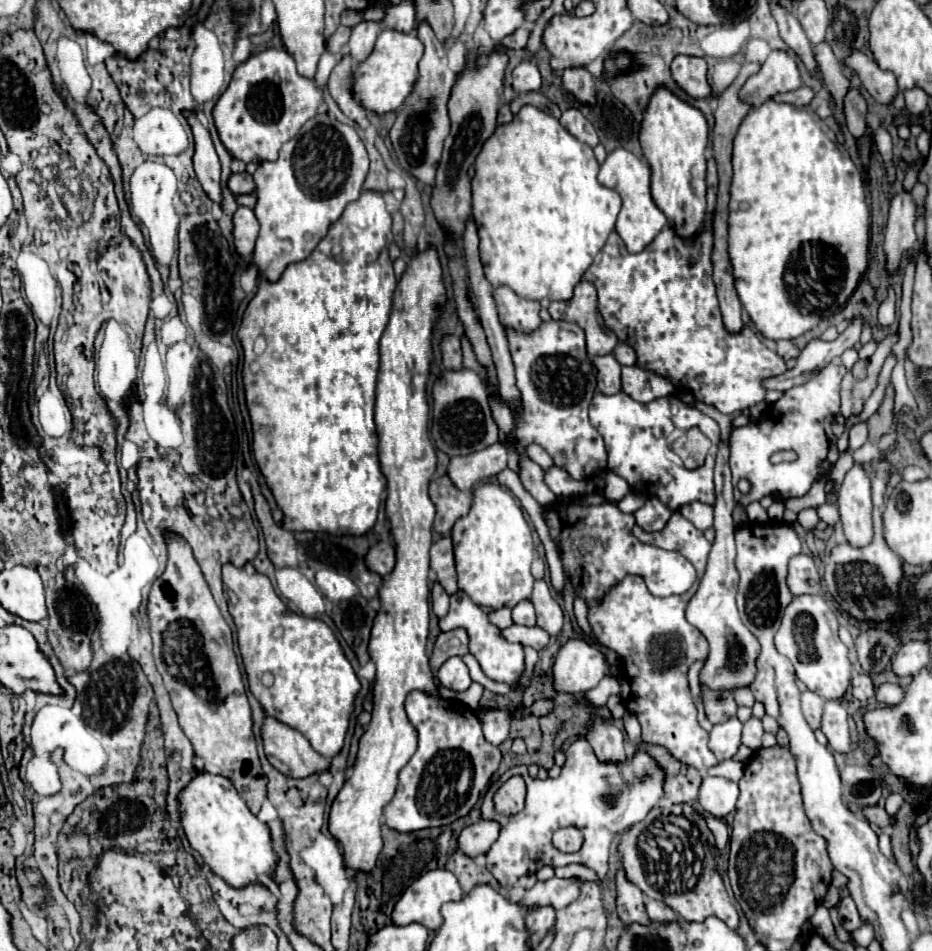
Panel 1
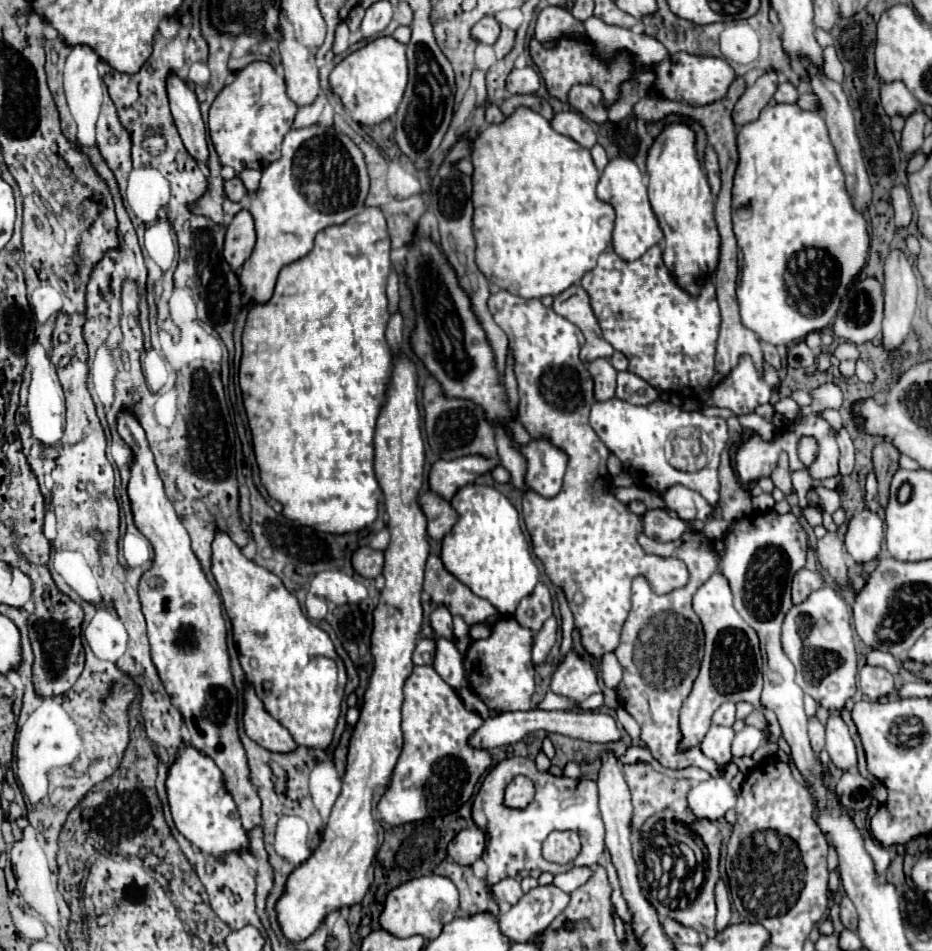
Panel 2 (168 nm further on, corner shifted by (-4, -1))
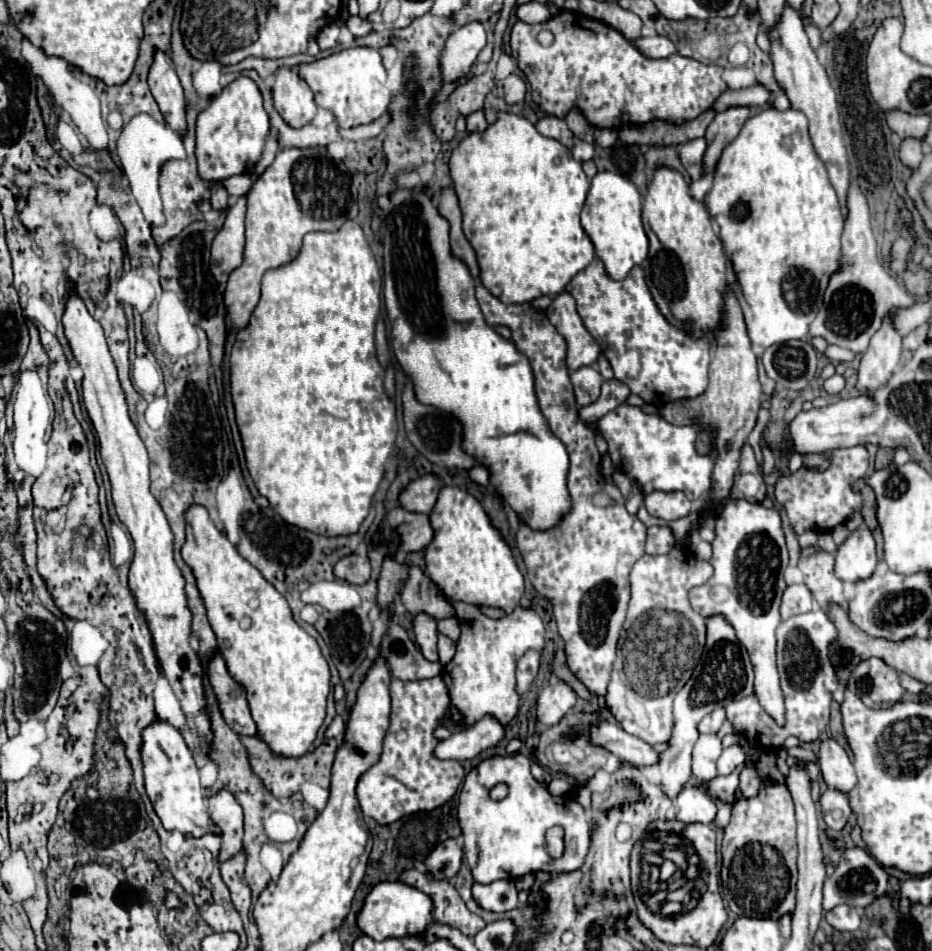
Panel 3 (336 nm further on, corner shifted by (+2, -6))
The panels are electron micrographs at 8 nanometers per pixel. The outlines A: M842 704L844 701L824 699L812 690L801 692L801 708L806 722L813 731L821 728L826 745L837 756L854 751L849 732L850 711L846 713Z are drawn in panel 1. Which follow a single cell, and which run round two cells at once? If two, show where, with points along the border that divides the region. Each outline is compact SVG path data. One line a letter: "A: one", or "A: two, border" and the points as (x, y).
A: two, border (827, 700), (822, 708), (821, 727)

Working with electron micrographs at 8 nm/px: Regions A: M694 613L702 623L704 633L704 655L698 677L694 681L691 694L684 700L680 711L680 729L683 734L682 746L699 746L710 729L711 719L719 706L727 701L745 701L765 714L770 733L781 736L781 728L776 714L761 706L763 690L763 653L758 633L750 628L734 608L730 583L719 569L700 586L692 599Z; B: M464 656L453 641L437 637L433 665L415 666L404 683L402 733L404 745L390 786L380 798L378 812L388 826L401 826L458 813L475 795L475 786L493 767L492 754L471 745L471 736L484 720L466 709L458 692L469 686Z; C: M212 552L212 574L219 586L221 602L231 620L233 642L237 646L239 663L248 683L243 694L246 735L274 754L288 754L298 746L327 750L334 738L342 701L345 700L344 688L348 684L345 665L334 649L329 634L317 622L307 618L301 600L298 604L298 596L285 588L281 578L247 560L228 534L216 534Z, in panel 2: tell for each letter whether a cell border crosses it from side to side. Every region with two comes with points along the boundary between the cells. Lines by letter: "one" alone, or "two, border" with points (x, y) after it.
A: one
B: two, border (433, 665), (435, 671), (457, 693)
C: two, border (248, 684), (253, 687), (263, 706), (285, 727), (298, 745)

